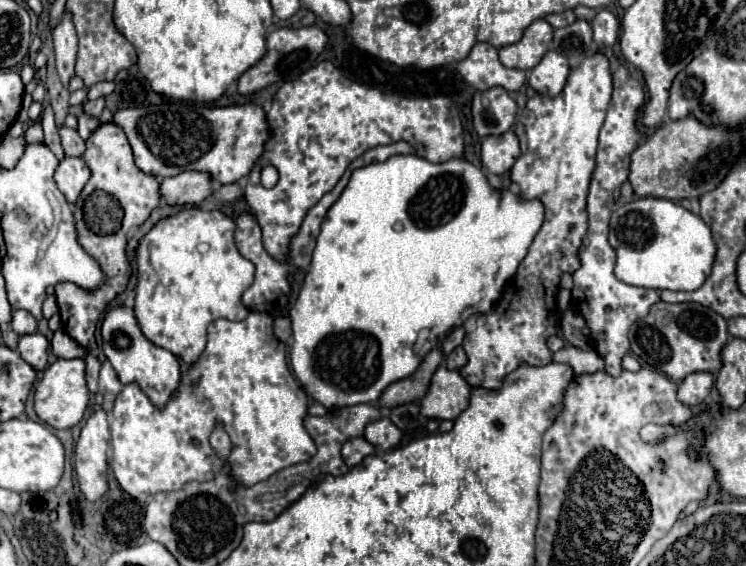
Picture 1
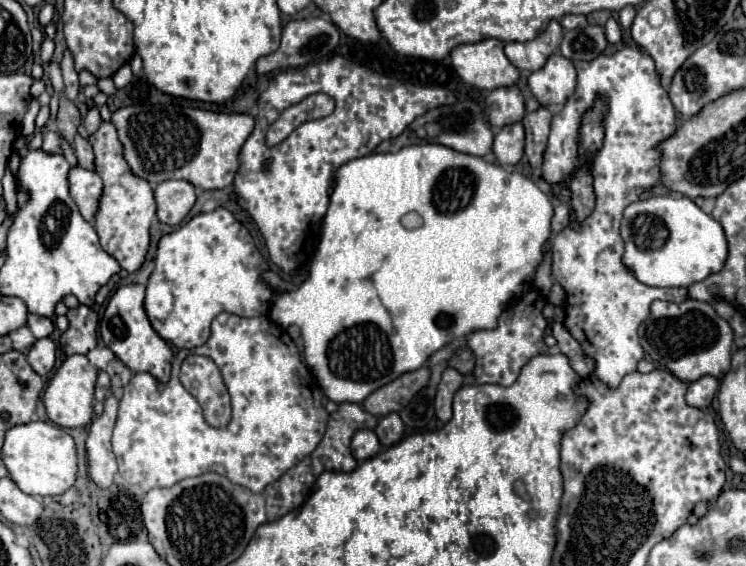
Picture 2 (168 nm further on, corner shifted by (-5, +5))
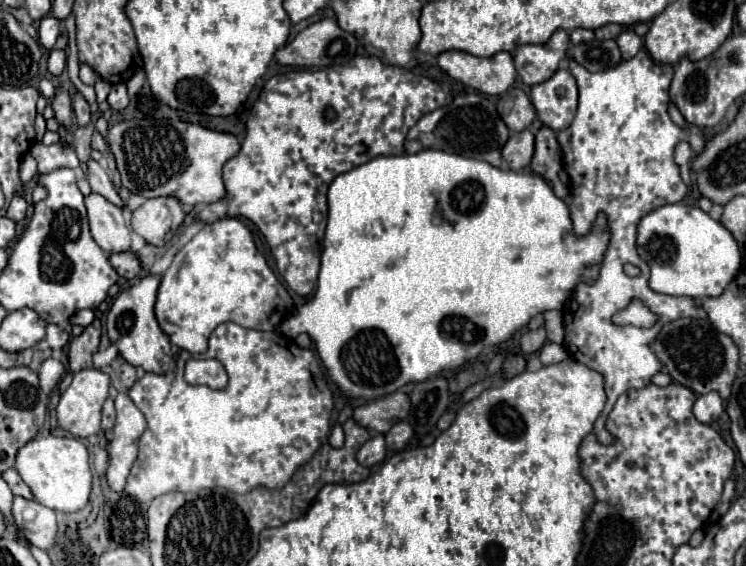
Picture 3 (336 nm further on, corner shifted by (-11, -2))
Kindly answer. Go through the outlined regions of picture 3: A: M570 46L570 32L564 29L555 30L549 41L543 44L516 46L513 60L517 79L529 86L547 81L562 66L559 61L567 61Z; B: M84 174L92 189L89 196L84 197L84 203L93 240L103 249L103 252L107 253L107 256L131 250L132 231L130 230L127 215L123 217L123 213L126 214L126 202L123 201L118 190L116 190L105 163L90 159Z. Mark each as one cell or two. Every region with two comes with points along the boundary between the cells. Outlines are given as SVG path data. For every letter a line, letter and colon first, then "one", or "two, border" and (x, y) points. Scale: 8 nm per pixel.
A: one
B: two, border (91, 192), (101, 194), (116, 206), (124, 209)

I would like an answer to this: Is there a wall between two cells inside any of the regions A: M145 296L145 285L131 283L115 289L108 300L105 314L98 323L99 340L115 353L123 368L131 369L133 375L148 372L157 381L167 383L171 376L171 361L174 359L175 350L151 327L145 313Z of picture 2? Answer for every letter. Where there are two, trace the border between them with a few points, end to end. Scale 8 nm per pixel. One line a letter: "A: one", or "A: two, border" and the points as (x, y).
A: one

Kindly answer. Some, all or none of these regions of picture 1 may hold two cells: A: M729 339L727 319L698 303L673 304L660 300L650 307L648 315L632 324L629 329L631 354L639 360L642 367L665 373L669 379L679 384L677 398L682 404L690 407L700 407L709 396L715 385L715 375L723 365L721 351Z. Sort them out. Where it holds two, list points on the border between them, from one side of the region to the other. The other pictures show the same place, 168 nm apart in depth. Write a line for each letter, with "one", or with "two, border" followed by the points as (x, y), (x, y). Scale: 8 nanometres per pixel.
A: two, border (714, 375), (707, 371), (692, 372), (679, 384)

